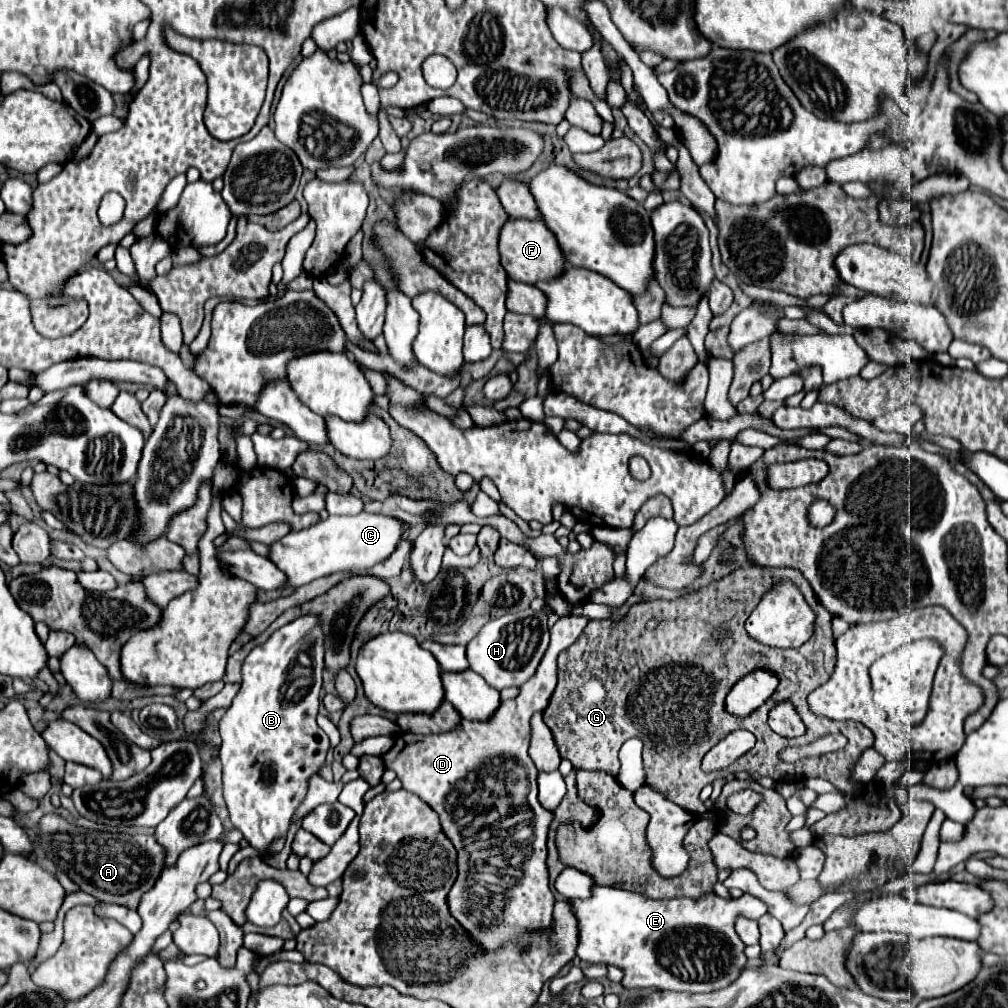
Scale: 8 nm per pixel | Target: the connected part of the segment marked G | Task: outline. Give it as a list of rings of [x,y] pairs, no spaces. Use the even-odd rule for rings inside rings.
[[[763,566],[737,568],[729,576],[723,576],[719,580],[707,584],[705,588],[691,592],[691,594],[683,594],[675,600],[651,600],[651,602],[633,604],[631,610],[627,612],[625,620],[621,620],[617,624],[611,620],[591,620],[585,626],[583,634],[569,648],[565,648],[559,654],[559,658],[557,658],[557,688],[549,700],[549,706],[543,712],[543,720],[549,726],[549,730],[553,732],[553,738],[555,738],[555,744],[559,748],[561,758],[571,760],[573,768],[603,770],[603,772],[609,772],[611,776],[617,776],[617,772],[619,772],[619,758],[617,758],[619,748],[623,746],[625,740],[637,736],[643,742],[643,764],[645,764],[645,772],[647,772],[647,784],[655,790],[661,790],[677,806],[681,806],[683,810],[693,812],[693,814],[703,812],[703,802],[699,798],[703,784],[709,784],[713,778],[725,776],[727,772],[755,770],[755,772],[769,776],[769,778],[799,778],[799,780],[825,778],[843,792],[843,796],[847,798],[847,808],[841,812],[835,812],[835,814],[827,814],[821,822],[817,822],[813,826],[815,836],[821,836],[821,834],[857,836],[857,834],[867,834],[867,832],[889,830],[899,820],[897,806],[873,784],[871,786],[851,784],[847,780],[849,770],[851,770],[853,762],[857,760],[857,756],[865,748],[873,746],[873,732],[859,722],[837,722],[837,720],[829,720],[829,718],[817,718],[807,710],[807,694],[811,690],[815,690],[817,686],[825,684],[829,680],[829,676],[833,674],[833,668],[835,668],[835,642],[833,642],[833,634],[831,634],[831,618],[833,616],[821,606],[821,602],[817,600],[815,592],[809,586],[809,582],[805,580],[805,576],[795,568],[763,568]],[[783,578],[803,580],[801,590],[805,594],[805,600],[811,606],[811,610],[817,610],[815,634],[799,650],[797,648],[793,648],[793,650],[769,648],[769,646],[753,640],[745,632],[745,620],[755,610],[761,596],[767,592],[767,588],[771,588],[773,584],[777,584]],[[651,618],[659,618],[659,624],[655,630],[645,628],[645,624]],[[719,624],[727,624],[731,628],[731,638],[721,642],[721,644],[711,644],[709,642],[711,630]],[[755,670],[783,670],[783,680],[779,680],[777,690],[771,694],[771,698],[761,708],[757,708],[755,712],[751,712],[745,718],[737,718],[725,710],[725,696],[729,694],[729,690],[733,688],[733,684],[737,680],[741,680],[743,676],[747,676]],[[781,700],[791,700],[795,704],[801,720],[807,726],[805,736],[783,738],[783,736],[771,732],[771,728],[767,724],[767,712],[771,706],[779,704]],[[737,728],[745,728],[745,730],[753,732],[757,738],[757,744],[747,754],[743,754],[735,764],[731,764],[727,770],[703,772],[703,768],[701,768],[703,756],[723,736],[727,736],[729,730],[737,730]],[[833,732],[841,732],[847,736],[849,742],[843,750],[837,750],[837,752],[831,752],[825,756],[817,756],[817,758],[809,758],[809,760],[799,760],[795,764],[781,762],[777,756],[785,746],[809,744],[815,738],[825,736],[825,734],[833,734]]]

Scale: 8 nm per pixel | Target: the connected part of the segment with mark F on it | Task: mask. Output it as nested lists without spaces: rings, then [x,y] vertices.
[[[509,218],[499,234],[499,256],[507,276],[515,282],[537,284],[539,280],[551,280],[559,276],[563,270],[563,254],[557,246],[557,240],[541,220]]]

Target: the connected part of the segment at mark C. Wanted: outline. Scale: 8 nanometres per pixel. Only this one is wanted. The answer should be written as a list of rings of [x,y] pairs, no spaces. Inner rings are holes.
[[[361,512],[357,516],[329,516],[327,520],[321,520],[305,530],[291,532],[269,546],[269,560],[287,576],[281,590],[295,590],[311,580],[335,572],[357,572],[383,562],[399,544],[401,534],[403,524],[383,514]]]

